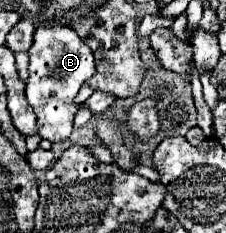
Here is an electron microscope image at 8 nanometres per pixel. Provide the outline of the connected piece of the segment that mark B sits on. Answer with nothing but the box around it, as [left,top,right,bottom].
[26,25,94,143]

